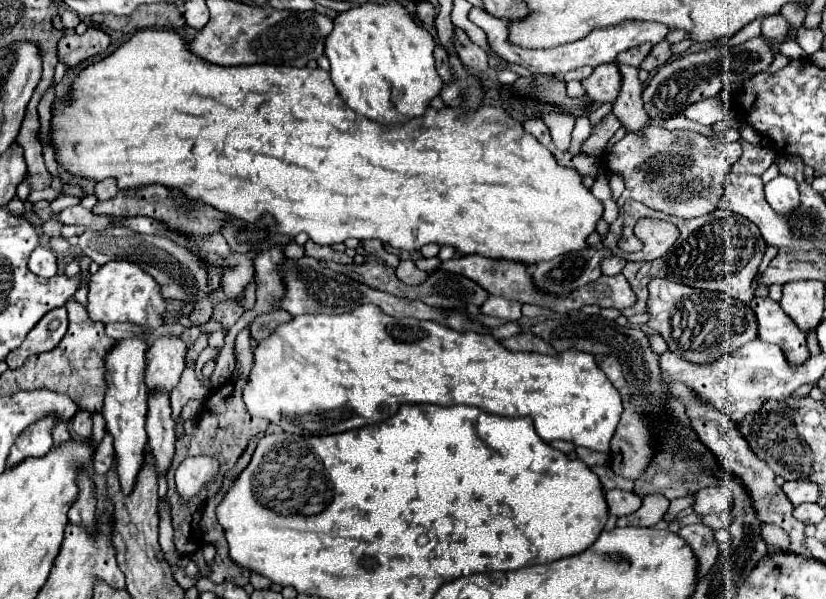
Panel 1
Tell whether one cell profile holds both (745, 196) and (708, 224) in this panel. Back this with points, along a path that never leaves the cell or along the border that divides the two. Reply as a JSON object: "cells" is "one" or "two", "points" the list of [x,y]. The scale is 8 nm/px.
{"cells":"two","points":[[718,208],[742,215],[749,219],[749,221],[752,221],[759,228],[768,246]]}

